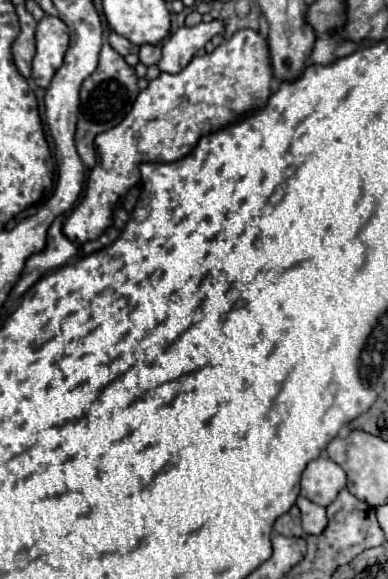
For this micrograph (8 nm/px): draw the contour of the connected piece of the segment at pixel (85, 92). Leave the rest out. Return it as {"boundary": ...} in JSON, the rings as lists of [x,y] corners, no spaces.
{"boundary":[[[108,43],[102,45],[100,51],[100,63],[96,71],[84,79],[80,89],[80,115],[78,115],[78,129],[76,129],[76,149],[82,159],[82,163],[92,169],[96,163],[96,149],[94,149],[94,137],[98,133],[104,133],[112,127],[116,127],[132,109],[134,99],[138,97],[138,79],[132,67],[124,61],[122,55],[118,55]]]}

